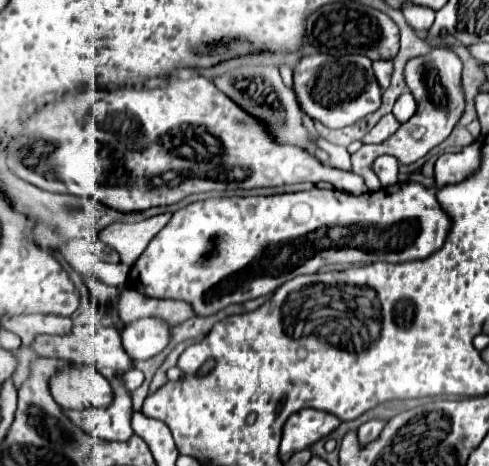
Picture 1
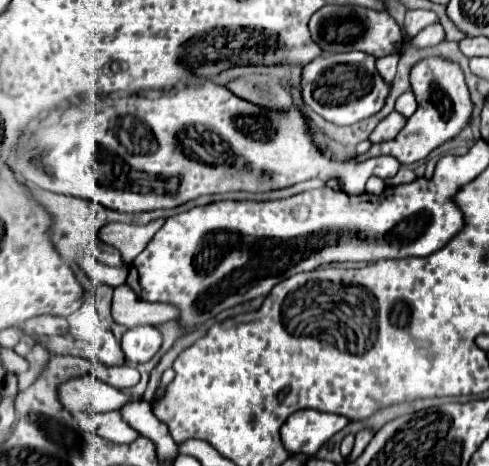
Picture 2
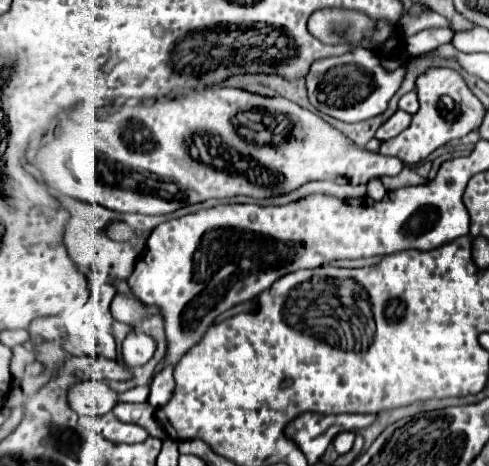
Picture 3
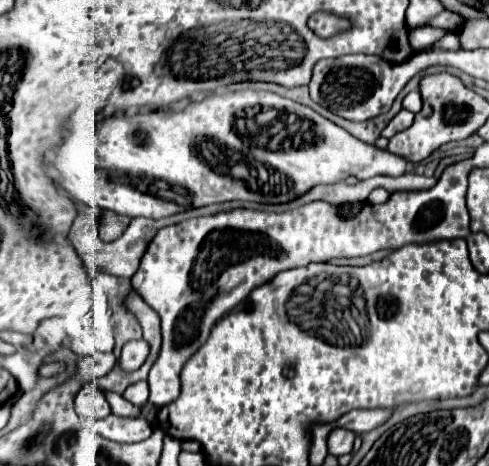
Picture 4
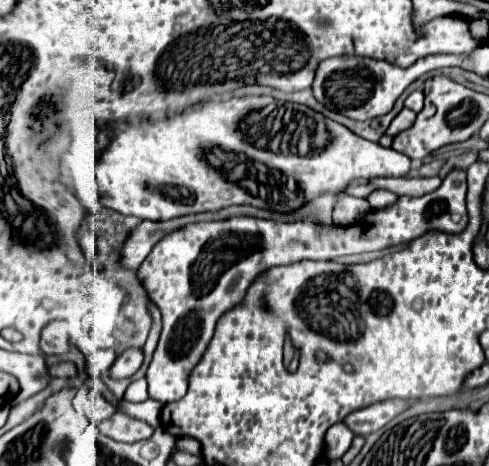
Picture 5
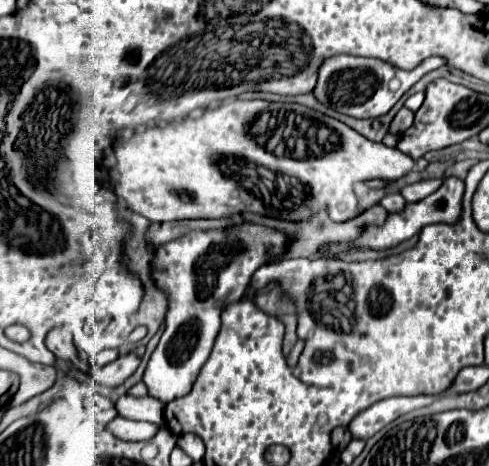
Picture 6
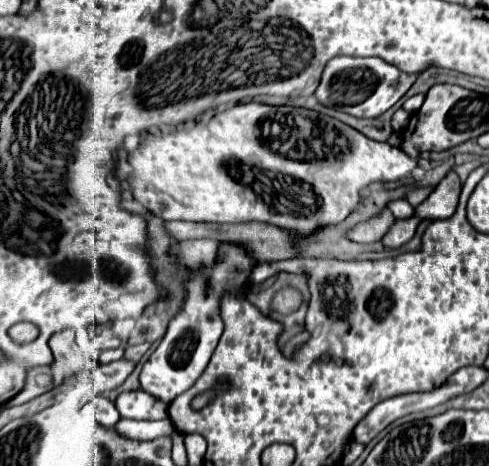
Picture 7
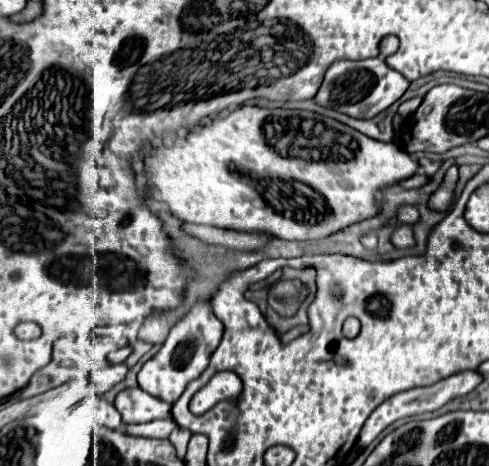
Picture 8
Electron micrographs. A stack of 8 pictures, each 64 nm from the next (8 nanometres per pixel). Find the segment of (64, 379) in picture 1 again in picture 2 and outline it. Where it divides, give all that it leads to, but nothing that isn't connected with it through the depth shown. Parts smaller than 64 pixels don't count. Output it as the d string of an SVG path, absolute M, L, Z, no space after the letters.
M80 376L68 380L58 388L58 394L62 406L72 414L108 412L108 410L118 410L132 400L142 400L142 396L128 396L118 388L98 380L96 376Z

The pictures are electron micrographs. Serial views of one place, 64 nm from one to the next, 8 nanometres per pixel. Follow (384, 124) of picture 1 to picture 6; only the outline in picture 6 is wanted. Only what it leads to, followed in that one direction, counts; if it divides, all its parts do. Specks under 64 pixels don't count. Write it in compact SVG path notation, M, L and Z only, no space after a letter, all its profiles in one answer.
M400 108L400 112L394 116L394 120L390 124L390 132L402 134L404 130L408 130L412 126L412 120L414 120L414 112L410 112L408 108Z

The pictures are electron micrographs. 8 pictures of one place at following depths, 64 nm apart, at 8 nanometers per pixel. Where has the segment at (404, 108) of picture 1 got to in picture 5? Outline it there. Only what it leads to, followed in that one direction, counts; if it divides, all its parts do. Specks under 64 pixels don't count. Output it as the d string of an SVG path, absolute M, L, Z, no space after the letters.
M414 91L408 98L406 98L406 102L404 102L404 106L406 108L410 108L410 110L414 110L414 112L420 112L423 108L424 103L424 94L422 91Z

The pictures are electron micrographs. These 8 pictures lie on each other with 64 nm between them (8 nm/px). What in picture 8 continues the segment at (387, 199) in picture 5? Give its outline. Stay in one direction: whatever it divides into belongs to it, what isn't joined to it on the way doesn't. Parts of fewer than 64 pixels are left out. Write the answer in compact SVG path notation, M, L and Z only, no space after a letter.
M402 206L402 208L398 210L398 218L400 218L402 222L414 226L414 224L420 222L420 212L418 212L414 206Z

